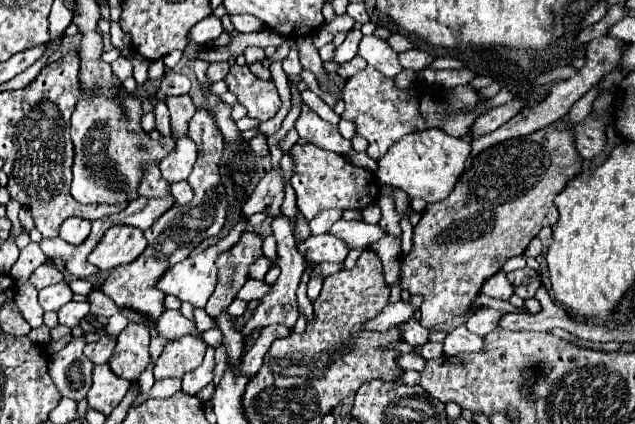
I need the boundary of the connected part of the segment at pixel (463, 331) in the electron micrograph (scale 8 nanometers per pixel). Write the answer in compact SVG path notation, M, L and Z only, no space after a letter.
M458 326L444 338L444 354L454 356L462 352L480 352L484 346L484 340L476 334L472 334L466 326Z

